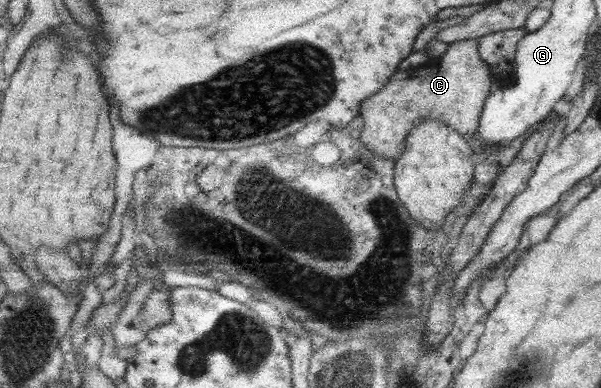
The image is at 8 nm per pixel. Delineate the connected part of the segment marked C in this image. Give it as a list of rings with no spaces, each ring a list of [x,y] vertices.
[[[480,38],[451,44],[440,58],[432,58],[419,67],[398,70],[389,83],[361,102],[365,127],[362,142],[380,157],[397,161],[406,149],[410,131],[424,119],[445,120],[463,137],[477,131],[478,119],[491,85],[488,63],[479,56]]]

